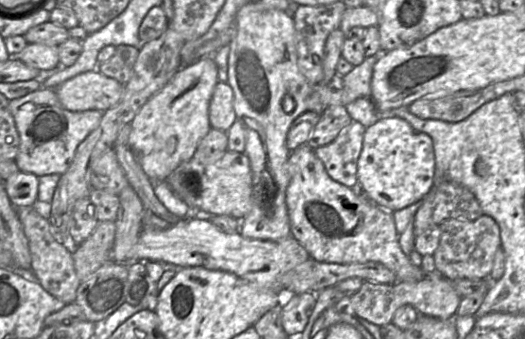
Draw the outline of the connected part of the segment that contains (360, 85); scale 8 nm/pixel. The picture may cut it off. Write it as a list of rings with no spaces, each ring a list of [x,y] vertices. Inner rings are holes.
[[[377,56],[366,57],[364,61],[355,66],[348,74],[339,76],[336,73],[335,78],[330,82],[334,88],[344,89],[356,94],[357,98],[371,99],[371,80],[373,67],[377,61]]]

